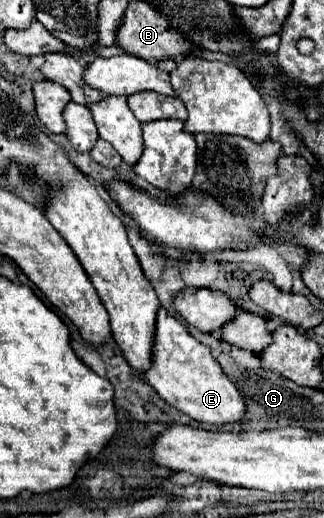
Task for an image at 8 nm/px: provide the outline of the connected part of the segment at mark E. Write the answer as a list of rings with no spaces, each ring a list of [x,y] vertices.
[[[164,307],[158,311],[156,319],[156,343],[152,355],[152,367],[146,371],[146,381],[154,391],[172,407],[186,413],[188,417],[222,427],[226,423],[238,423],[244,417],[246,403],[236,391],[236,385],[224,375],[222,367],[214,361],[210,349],[196,341],[186,327],[172,317]]]

